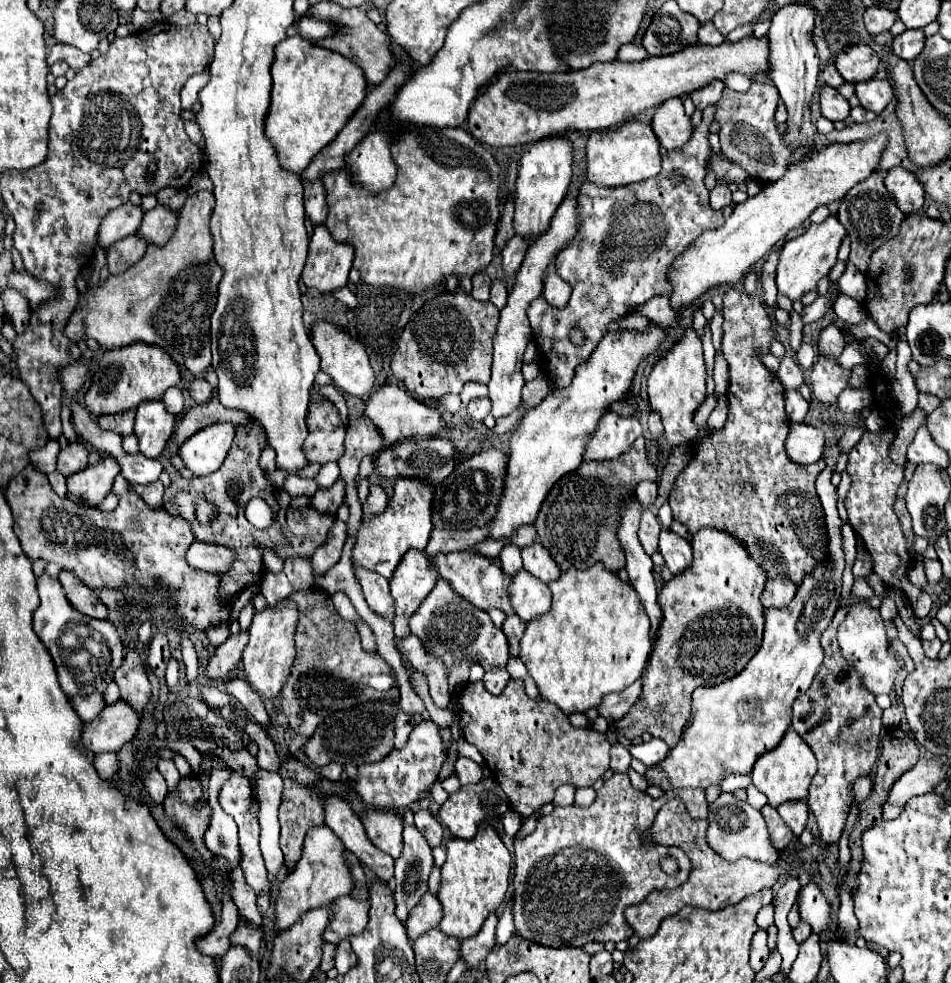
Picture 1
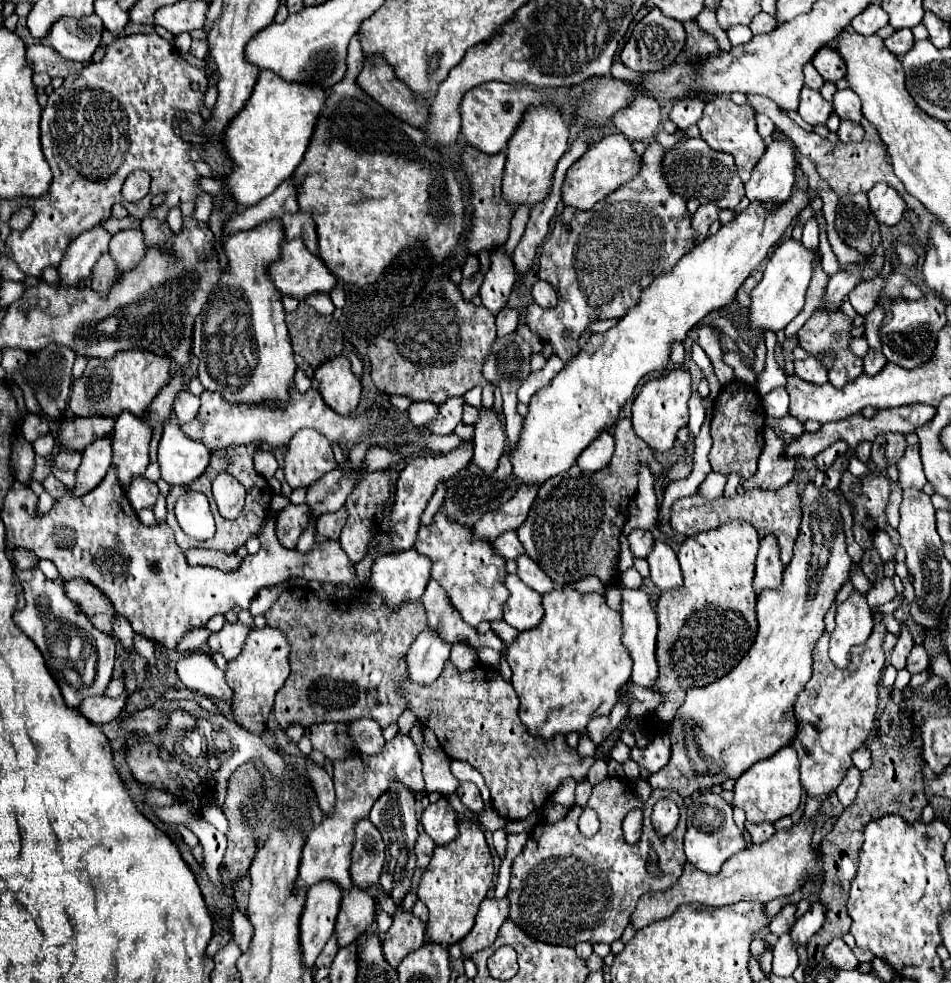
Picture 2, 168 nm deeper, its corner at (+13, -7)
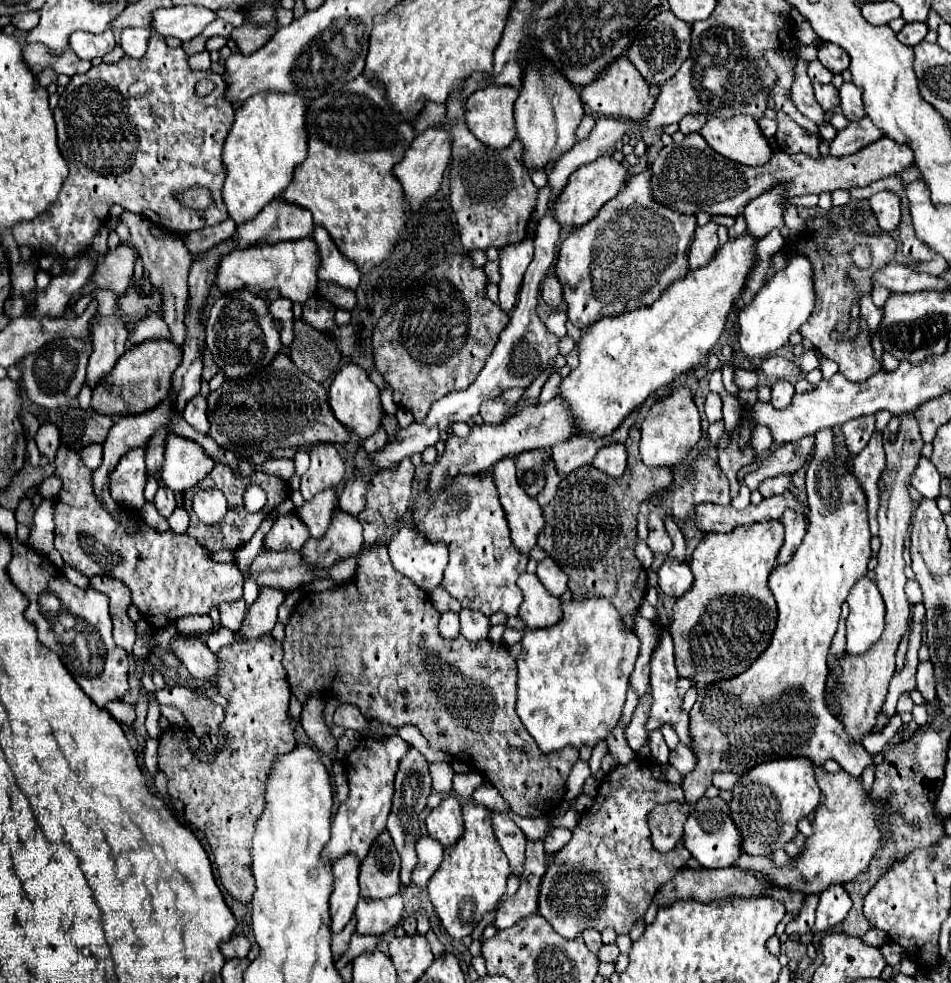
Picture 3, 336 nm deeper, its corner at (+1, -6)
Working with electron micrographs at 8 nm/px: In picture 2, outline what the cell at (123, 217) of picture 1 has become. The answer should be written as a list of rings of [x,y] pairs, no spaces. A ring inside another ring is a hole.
[[[103,226],[91,228],[91,232],[83,232],[83,236],[77,236],[65,252],[63,262],[59,264],[59,276],[63,286],[75,286],[81,280],[89,278],[91,268],[99,260],[101,254],[107,252],[111,234]]]

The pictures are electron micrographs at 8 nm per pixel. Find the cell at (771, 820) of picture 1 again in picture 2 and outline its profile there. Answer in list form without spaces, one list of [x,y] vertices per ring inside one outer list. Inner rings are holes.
[[[745,824],[745,830],[749,832],[753,844],[761,844],[775,834],[773,824]]]

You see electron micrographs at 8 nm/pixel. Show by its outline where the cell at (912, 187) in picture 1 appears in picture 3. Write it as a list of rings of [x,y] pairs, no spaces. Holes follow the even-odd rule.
[[[881,191],[869,197],[869,207],[877,217],[877,223],[883,231],[895,231],[901,221],[901,209],[899,209],[899,197],[891,191]]]

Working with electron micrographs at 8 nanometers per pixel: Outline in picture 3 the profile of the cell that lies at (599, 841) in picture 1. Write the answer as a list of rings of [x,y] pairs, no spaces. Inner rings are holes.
[[[633,759],[627,765],[619,765],[603,779],[595,803],[587,813],[583,813],[579,825],[573,829],[573,839],[557,855],[547,857],[547,873],[543,877],[539,895],[539,915],[543,915],[559,935],[573,939],[587,927],[597,931],[611,927],[617,933],[629,933],[633,923],[645,915],[657,889],[671,877],[675,877],[679,869],[691,859],[683,843],[669,853],[655,851],[651,843],[647,813],[655,805],[671,801],[685,801],[681,785],[669,785],[659,781],[653,775],[651,765],[643,759]]]

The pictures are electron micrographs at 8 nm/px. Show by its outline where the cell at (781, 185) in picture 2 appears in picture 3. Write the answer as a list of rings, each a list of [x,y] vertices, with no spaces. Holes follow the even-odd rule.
[[[775,187],[771,191],[765,191],[761,197],[757,197],[755,201],[751,201],[745,211],[745,223],[747,223],[747,231],[751,233],[753,239],[763,239],[771,229],[783,229],[783,213],[787,211],[785,207],[785,199],[783,195],[783,187]]]

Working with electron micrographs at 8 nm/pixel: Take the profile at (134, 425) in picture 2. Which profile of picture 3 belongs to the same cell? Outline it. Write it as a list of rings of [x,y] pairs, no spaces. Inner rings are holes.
[[[131,449],[121,457],[117,467],[109,477],[111,497],[125,507],[141,509],[145,505],[143,487],[147,483],[145,473],[145,449]]]

